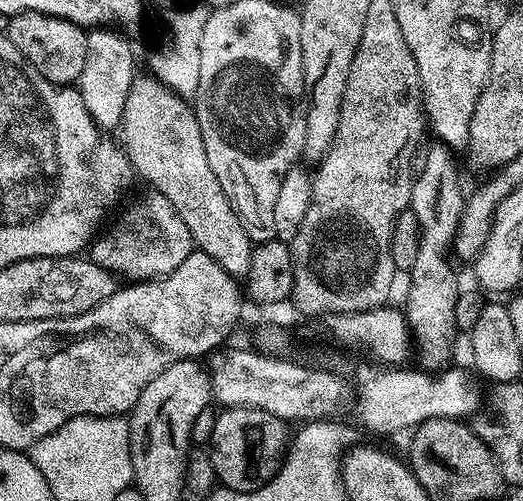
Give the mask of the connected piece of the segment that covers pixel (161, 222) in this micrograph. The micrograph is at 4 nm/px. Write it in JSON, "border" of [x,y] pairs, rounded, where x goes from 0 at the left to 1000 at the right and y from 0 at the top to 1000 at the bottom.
{"border":[[[300,383],[289,389],[289,395],[260,405],[210,461],[205,457],[178,485],[176,521],[191,527],[191,535],[228,551],[243,547],[249,559],[285,559],[327,547],[363,515],[375,493],[367,463],[359,463],[359,447],[344,439],[337,415],[329,415],[314,389]]]}

